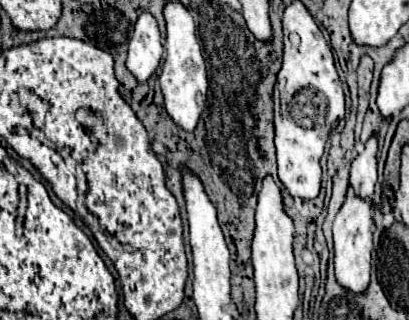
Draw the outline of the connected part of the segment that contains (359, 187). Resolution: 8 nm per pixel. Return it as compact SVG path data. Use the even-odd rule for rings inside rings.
M377 135L364 145L362 153L352 161L349 185L359 197L373 197L373 187L377 183Z

